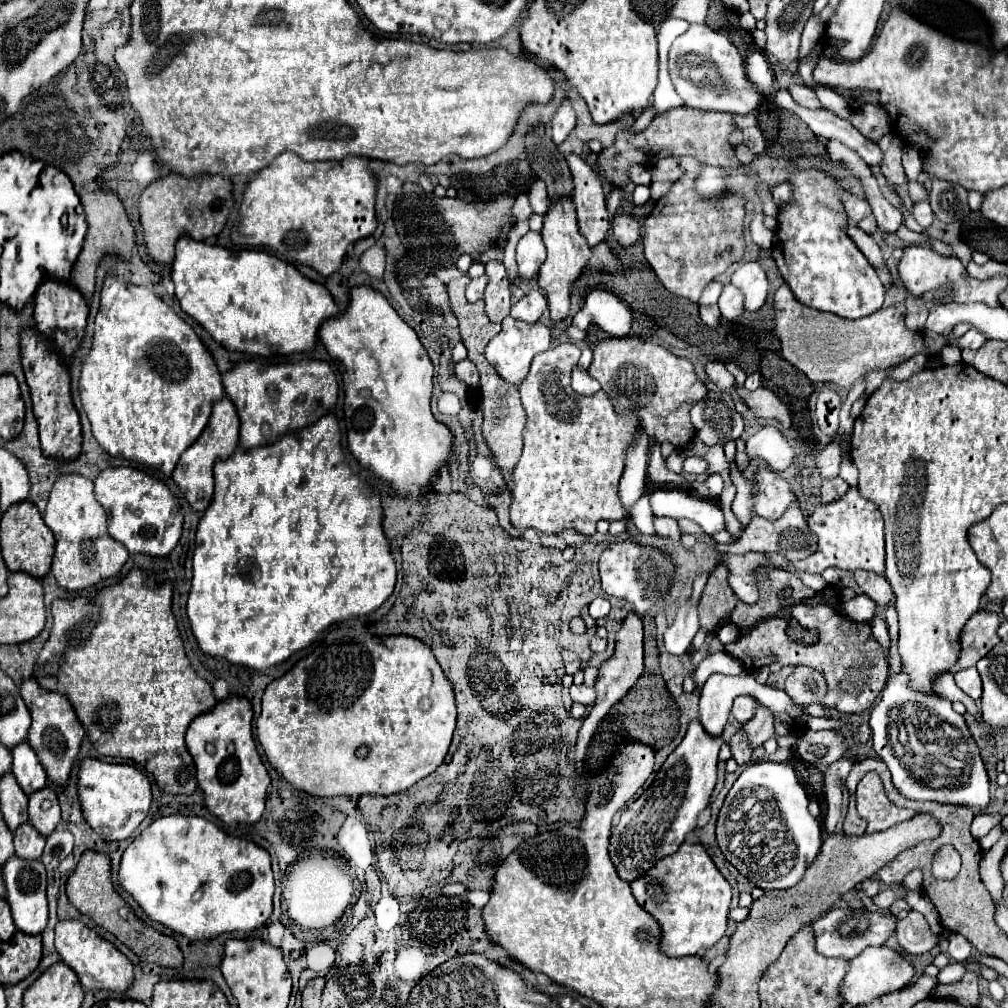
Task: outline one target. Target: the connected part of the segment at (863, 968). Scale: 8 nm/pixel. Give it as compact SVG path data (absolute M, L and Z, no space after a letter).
M878 945L878 947L866 947L862 955L850 961L850 969L844 977L844 987L842 987L842 997L850 1003L866 1003L874 997L882 997L890 991L900 991L902 987L908 987L916 977L916 967L906 955L902 955L898 949L888 947L888 945Z

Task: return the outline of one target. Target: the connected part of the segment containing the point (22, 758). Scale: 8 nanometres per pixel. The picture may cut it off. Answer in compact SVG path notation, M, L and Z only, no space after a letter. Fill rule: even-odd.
M20 743L12 749L14 755L14 765L12 765L12 775L16 777L20 789L30 797L34 791L40 791L46 787L46 773L32 751L28 743Z

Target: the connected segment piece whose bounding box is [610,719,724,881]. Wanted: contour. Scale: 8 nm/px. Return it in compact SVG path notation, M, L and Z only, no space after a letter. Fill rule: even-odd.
M692 719L686 737L668 755L654 783L626 807L610 837L610 859L624 881L644 875L656 861L676 853L684 837L696 827L696 819L708 807L716 785L716 765L722 743L722 735L714 737L706 733L702 723Z

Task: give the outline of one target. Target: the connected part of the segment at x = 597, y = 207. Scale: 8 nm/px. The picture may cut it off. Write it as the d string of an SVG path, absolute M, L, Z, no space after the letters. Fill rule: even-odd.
M570 153L566 161L574 179L572 199L578 211L578 227L586 237L588 245L598 245L600 241L604 241L610 229L610 217L604 205L602 181L582 157Z

